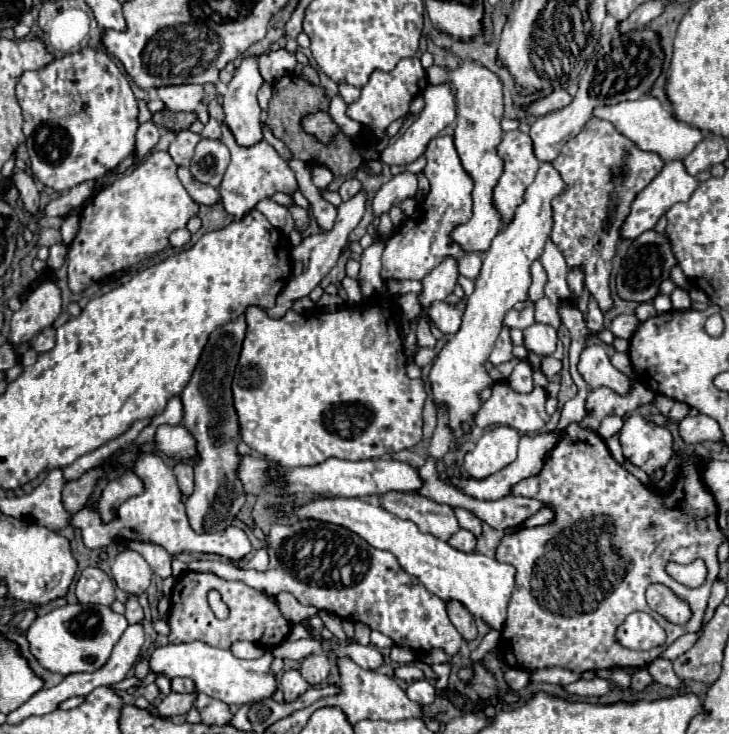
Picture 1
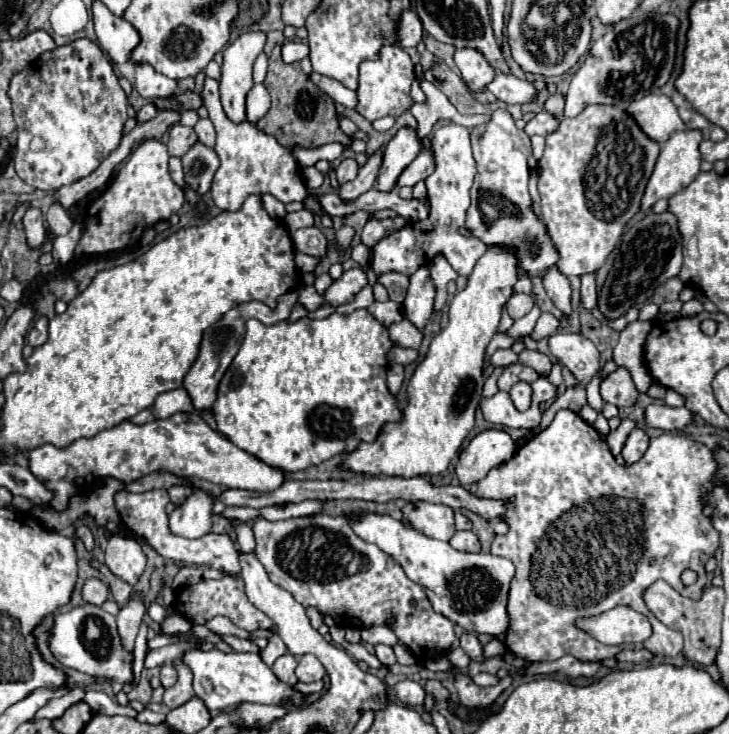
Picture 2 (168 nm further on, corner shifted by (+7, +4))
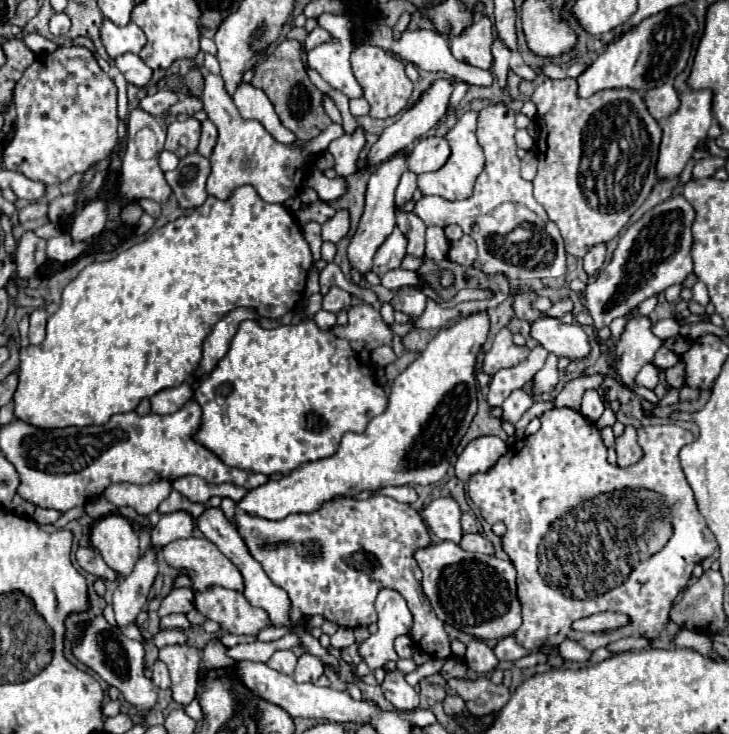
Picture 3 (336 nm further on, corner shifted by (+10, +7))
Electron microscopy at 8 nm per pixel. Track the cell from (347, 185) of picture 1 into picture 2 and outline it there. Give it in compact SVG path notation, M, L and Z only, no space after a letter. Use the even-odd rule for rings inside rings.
M343 159L335 173L337 173L337 181L341 185L347 183L347 181L353 181L357 177L357 163L353 159Z

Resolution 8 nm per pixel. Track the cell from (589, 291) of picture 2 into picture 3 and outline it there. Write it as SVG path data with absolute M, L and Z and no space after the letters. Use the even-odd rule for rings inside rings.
M596 244L596 246L592 246L586 252L586 256L584 256L584 270L586 270L588 276L598 272L598 268L604 262L604 254L606 254L606 244Z

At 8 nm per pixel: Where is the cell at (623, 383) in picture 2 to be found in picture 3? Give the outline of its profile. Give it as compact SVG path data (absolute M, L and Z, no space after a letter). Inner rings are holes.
M634 308L628 314L624 332L620 334L620 340L616 344L616 370L626 386L632 388L640 398L651 403L657 403L660 398L653 390L636 386L634 378L644 364L652 362L660 346L662 340L652 334L650 318L638 314L638 310Z

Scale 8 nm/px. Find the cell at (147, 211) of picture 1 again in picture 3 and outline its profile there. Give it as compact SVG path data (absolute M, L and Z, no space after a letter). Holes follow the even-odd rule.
M134 108L128 118L128 142L122 156L122 184L120 194L128 198L150 198L156 202L166 202L172 190L168 188L168 182L164 180L164 172L158 166L158 156L164 148L166 132L162 130L156 116L144 112L142 108Z

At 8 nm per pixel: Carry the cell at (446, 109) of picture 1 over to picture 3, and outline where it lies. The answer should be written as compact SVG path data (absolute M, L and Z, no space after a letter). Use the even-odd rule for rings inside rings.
M392 156L390 160L382 162L376 172L370 176L368 182L368 190L366 190L366 208L364 214L360 218L356 236L350 240L348 246L348 260L350 266L354 270L358 270L362 276L366 276L372 270L372 258L376 254L376 250L380 248L380 244L392 234L394 226L396 226L396 216L394 216L394 190L398 186L398 180L402 176L402 172L406 170L406 158L404 156Z

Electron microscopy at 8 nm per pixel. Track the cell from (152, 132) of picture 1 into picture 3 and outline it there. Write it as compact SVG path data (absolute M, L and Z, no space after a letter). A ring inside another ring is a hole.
M158 90L154 94L146 94L140 100L140 108L144 108L152 116L160 116L162 112L166 112L176 102L178 102L178 94L176 92L172 92L172 90Z

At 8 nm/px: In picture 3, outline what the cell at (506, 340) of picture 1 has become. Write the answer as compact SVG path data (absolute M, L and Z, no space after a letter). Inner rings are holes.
M502 328L494 338L492 348L484 356L482 370L488 376L494 376L500 368L514 368L524 362L528 358L528 352L528 346L516 346L512 340L512 332Z

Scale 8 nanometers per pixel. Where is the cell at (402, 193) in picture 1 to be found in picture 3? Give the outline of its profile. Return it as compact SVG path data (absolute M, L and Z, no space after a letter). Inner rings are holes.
M430 136L418 140L412 154L408 156L408 168L416 174L440 170L450 158L450 144L442 136Z

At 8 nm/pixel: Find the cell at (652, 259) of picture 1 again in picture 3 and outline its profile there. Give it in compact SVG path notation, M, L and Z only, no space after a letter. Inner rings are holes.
M672 196L670 200L654 206L652 210L648 210L638 222L634 222L626 234L620 238L618 248L614 250L614 256L610 260L610 264L598 274L596 282L588 284L584 290L586 296L586 308L594 320L594 338L596 342L600 342L598 338L598 330L604 326L610 326L610 322L614 318L626 316L632 308L636 308L640 302L644 302L646 298L664 292L668 286L672 284L682 284L684 278L692 272L694 262L692 262L692 224L694 224L696 212L692 208L692 204L682 196Z

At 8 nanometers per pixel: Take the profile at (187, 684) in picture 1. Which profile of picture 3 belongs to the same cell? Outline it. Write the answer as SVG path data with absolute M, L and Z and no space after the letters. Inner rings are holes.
M156 660L154 666L152 666L152 682L154 682L158 688L162 688L162 690L170 688L168 668L166 668L166 664L164 664L162 660Z

